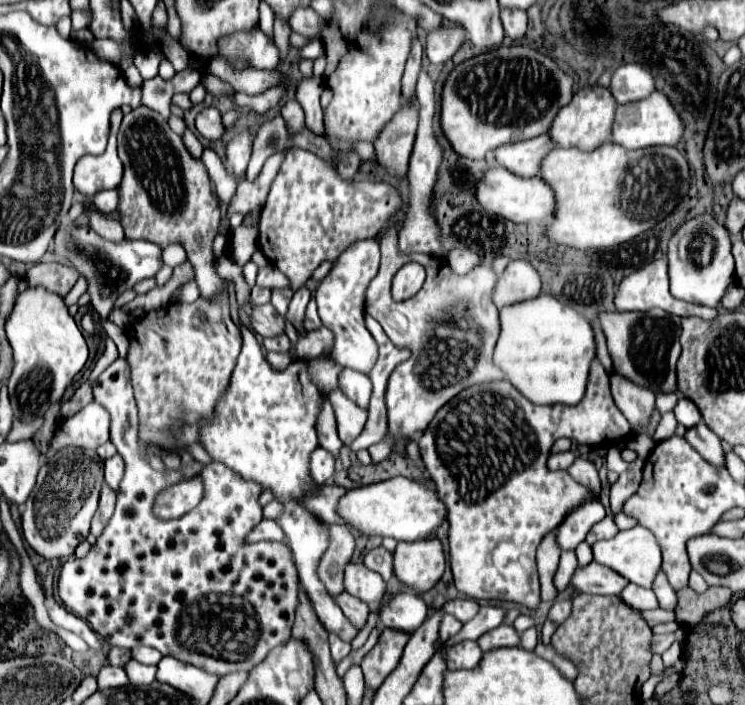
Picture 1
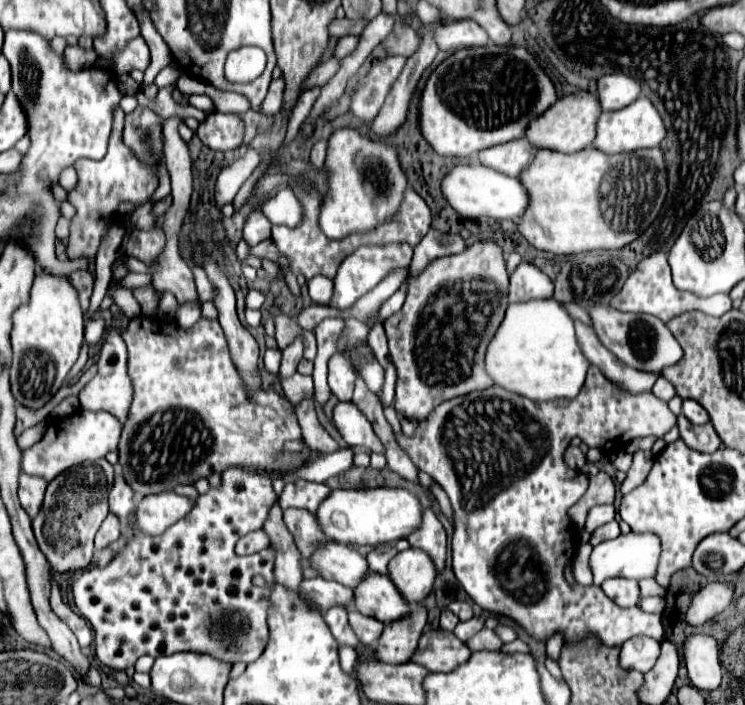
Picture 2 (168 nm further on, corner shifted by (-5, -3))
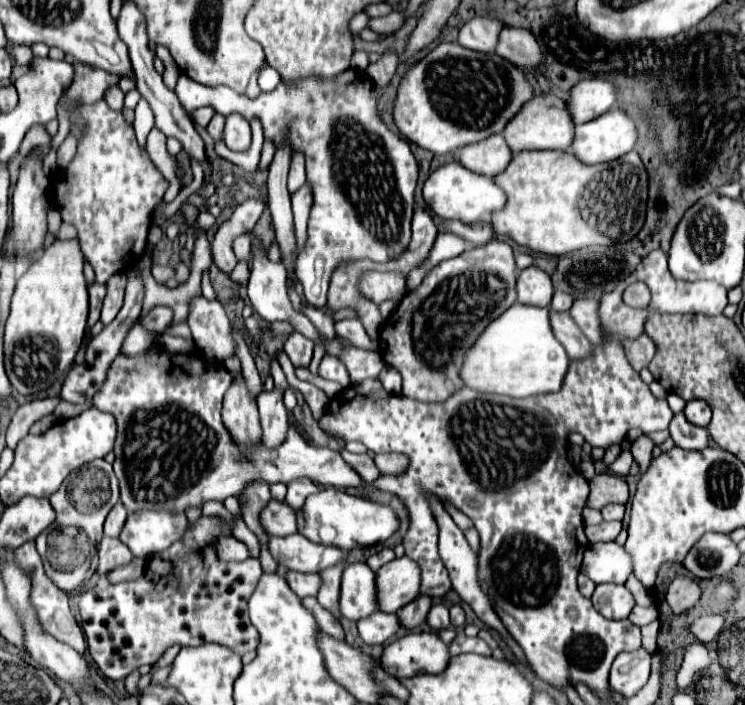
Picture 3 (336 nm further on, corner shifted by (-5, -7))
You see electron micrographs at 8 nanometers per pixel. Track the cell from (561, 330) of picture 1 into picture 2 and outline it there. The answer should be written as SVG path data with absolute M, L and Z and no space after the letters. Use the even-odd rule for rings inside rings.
M555 299L509 303L493 341L485 353L485 371L495 385L533 401L577 397L589 363L577 345L573 319Z

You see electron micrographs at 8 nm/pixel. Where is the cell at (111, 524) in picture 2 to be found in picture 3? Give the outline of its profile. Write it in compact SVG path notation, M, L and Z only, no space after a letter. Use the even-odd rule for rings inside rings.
M103 537L101 545L99 545L99 569L97 573L103 575L119 565L125 565L133 559L133 555L129 553L127 545L123 545L119 539L113 537Z

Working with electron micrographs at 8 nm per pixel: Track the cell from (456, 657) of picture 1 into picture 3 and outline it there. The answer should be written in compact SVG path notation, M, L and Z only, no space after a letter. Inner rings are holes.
M409 633L387 645L381 655L385 671L399 679L421 673L443 673L449 659L449 647L437 633Z

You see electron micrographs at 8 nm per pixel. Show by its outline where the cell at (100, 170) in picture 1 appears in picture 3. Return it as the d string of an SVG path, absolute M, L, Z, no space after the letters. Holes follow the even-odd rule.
M101 99L85 105L81 115L89 121L89 131L79 141L71 165L57 179L55 199L63 221L77 229L81 251L93 265L97 283L105 285L111 275L133 267L145 253L151 213L169 183L137 145L135 131L125 123L121 111L109 109Z

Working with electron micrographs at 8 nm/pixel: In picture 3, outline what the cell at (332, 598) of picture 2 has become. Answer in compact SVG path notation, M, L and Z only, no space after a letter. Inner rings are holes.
M289 571L287 583L297 593L297 597L301 597L301 599L317 597L317 593L321 589L321 577L313 575L313 573L293 573L293 571Z

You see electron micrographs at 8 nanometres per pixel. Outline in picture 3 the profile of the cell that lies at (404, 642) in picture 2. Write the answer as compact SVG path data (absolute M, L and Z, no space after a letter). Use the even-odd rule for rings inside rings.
M419 595L415 601L405 605L405 609L401 607L401 611L397 611L397 619L399 619L401 627L413 629L413 627L419 627L421 623L425 623L429 609L431 609L431 597Z

